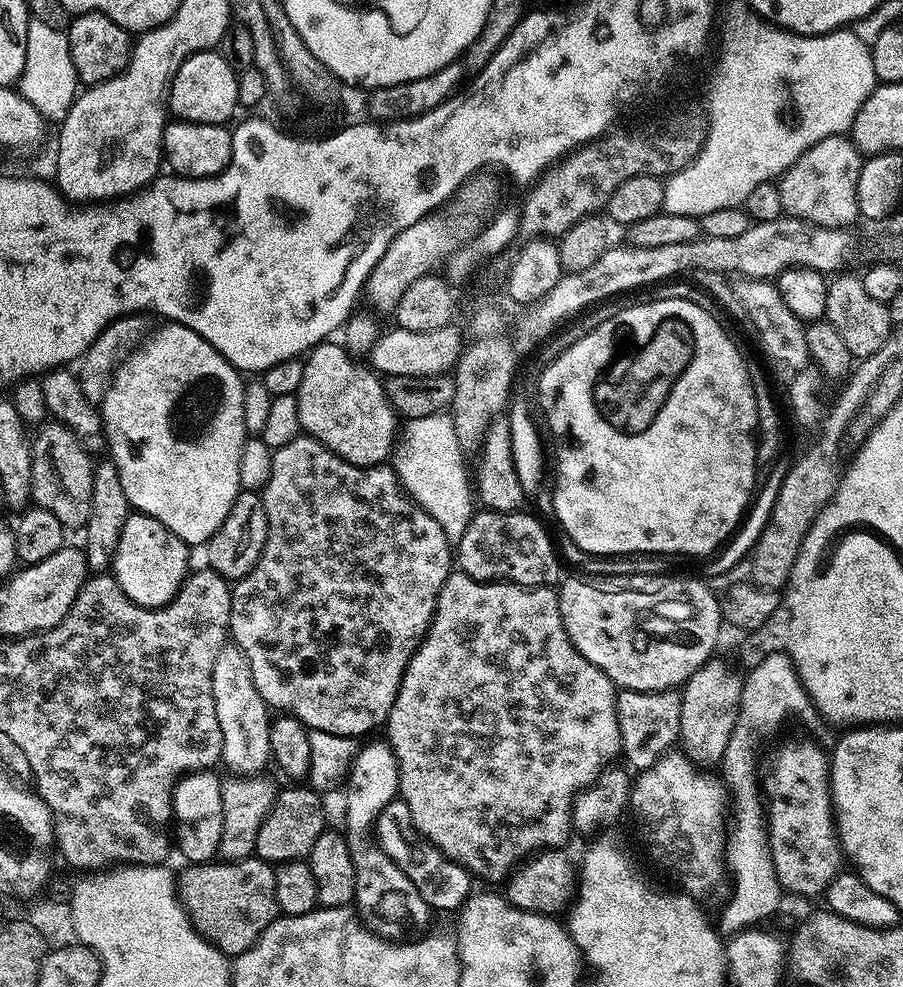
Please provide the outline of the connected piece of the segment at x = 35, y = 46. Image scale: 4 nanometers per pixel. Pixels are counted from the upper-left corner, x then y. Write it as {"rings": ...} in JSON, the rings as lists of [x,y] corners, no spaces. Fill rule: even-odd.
{"rings":[[[29,19],[26,30],[26,66],[18,81],[21,96],[38,110],[48,122],[59,122],[66,118],[70,106],[78,95],[78,81],[74,62],[70,58],[68,37],[63,32],[46,26],[46,22]]]}

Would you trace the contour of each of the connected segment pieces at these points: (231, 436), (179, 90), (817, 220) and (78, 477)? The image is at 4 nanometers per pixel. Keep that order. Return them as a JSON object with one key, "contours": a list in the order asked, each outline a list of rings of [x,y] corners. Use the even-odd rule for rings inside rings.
{"contours":[[[[171,322],[165,323],[163,326],[165,328],[160,329],[156,334],[154,332],[117,368],[116,375],[112,378],[112,384],[108,387],[108,393],[104,396],[104,402],[99,405],[100,419],[104,422],[102,436],[106,441],[106,448],[108,444],[107,455],[118,470],[118,478],[122,478],[122,490],[126,490],[129,505],[135,511],[162,522],[162,526],[166,526],[166,530],[173,532],[185,544],[204,546],[222,526],[226,514],[230,514],[230,506],[234,506],[236,495],[242,490],[238,482],[238,454],[242,454],[242,446],[246,439],[244,419],[242,418],[242,394],[246,380],[221,352],[214,350],[214,346],[210,342],[206,342],[206,338],[202,338],[194,330]]],[[[219,51],[199,52],[190,58],[186,58],[186,62],[182,62],[182,66],[177,70],[176,77],[173,78],[168,90],[168,107],[173,117],[188,120],[191,124],[223,124],[229,123],[235,112],[238,112],[238,82],[236,81],[238,73],[228,65],[226,58],[220,56]]],[[[847,135],[822,138],[822,142],[810,146],[810,150],[802,153],[788,167],[787,172],[779,177],[785,213],[827,228],[852,226],[860,216],[856,202],[856,186],[861,163],[862,154]]],[[[45,422],[35,429],[31,437],[32,445],[32,500],[35,507],[50,510],[54,518],[66,530],[82,530],[90,518],[90,494],[94,490],[94,460],[91,460],[89,449],[65,425],[59,422]]]]}

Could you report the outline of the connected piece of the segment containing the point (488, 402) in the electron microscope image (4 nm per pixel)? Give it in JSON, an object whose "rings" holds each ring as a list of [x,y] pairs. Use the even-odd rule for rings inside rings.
{"rings":[[[488,340],[471,351],[464,348],[455,363],[450,415],[454,422],[454,434],[458,434],[458,442],[465,450],[479,447],[489,424],[509,407],[508,395],[512,392],[512,379],[516,376],[516,352],[512,348],[515,347],[511,343]]]}

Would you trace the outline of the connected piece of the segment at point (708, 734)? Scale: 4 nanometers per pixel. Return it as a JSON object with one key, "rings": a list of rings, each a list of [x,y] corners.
{"rings":[[[719,658],[705,662],[682,685],[680,692],[682,718],[678,744],[687,759],[689,756],[696,764],[719,765],[720,759],[726,754],[726,746],[730,742],[732,731],[736,728],[736,720],[740,716],[743,689],[741,679],[728,676],[728,670]]]}

